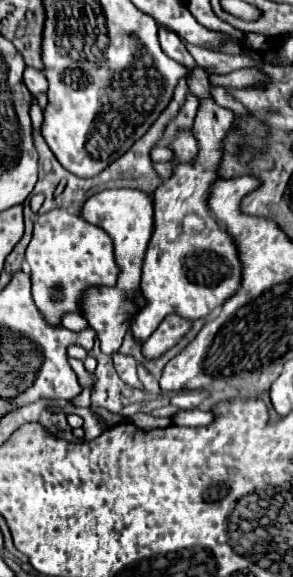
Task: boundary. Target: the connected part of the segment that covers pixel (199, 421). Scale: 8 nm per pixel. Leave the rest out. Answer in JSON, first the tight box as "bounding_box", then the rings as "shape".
{"bounding_box":[172,410,212,426],"shape":[[[180,410],[172,416],[172,420],[176,420],[178,426],[204,426],[212,422],[212,414],[210,412],[200,412],[200,410]]]}

